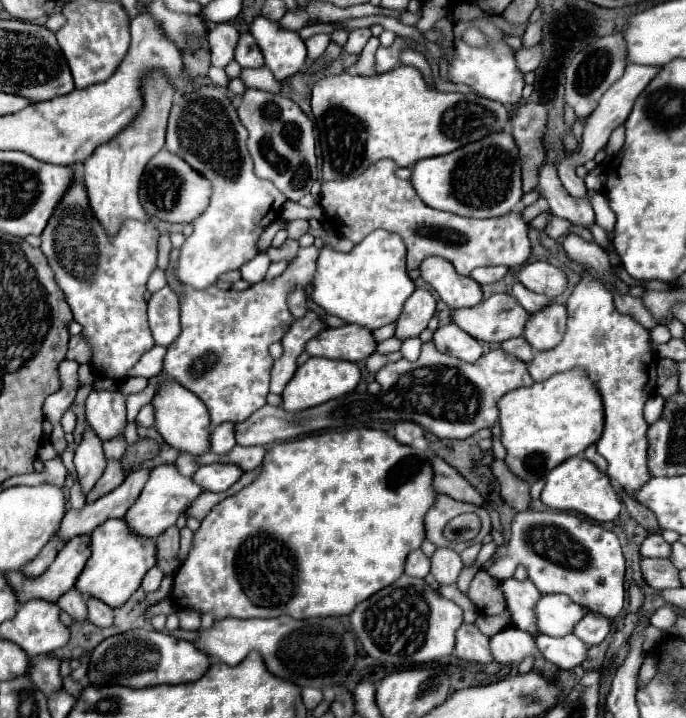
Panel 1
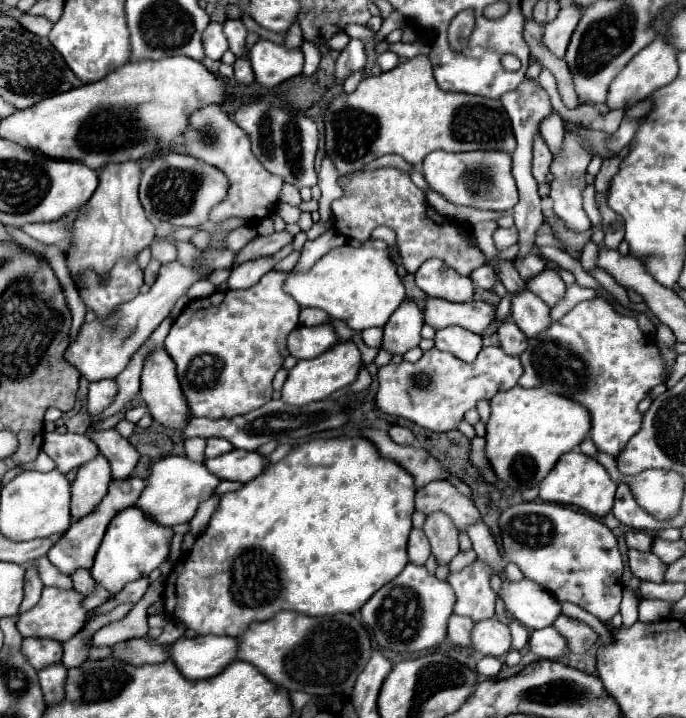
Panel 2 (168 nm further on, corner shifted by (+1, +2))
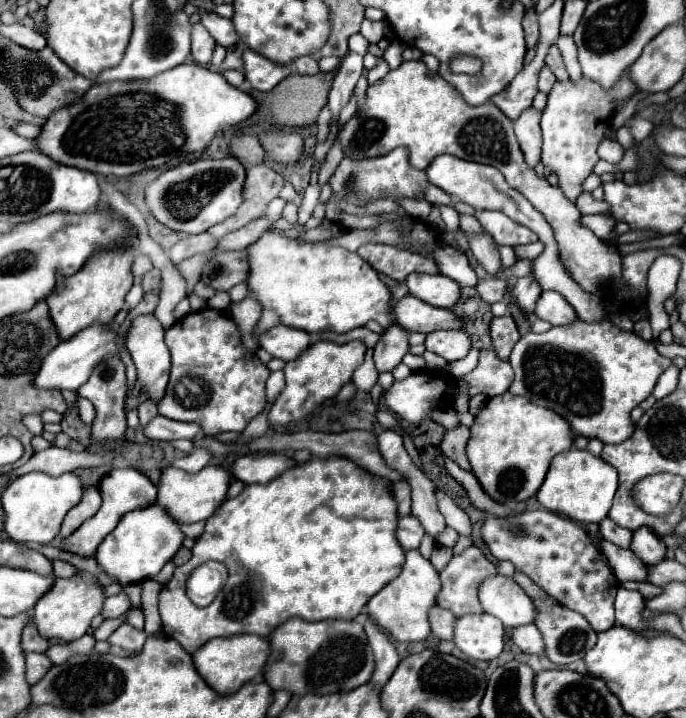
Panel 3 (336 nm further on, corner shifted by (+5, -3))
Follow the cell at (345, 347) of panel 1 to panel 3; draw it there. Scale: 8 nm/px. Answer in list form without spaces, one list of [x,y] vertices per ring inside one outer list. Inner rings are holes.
[[[275,325],[257,337],[259,347],[263,347],[273,357],[279,357],[283,361],[293,361],[299,357],[299,353],[309,347],[311,335],[301,333],[301,329],[289,329],[285,325]]]

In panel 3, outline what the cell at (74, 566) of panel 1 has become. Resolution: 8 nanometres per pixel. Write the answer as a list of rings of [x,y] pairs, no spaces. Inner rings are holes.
[[[133,467],[111,469],[109,475],[99,483],[99,491],[103,497],[101,509],[97,511],[97,515],[93,515],[89,521],[85,521],[85,525],[81,525],[81,529],[77,529],[69,539],[63,539],[65,551],[71,551],[71,553],[77,553],[83,557],[95,555],[101,541],[117,527],[117,523],[121,521],[121,517],[125,513],[135,511],[135,509],[145,509],[157,501],[157,487],[149,481],[147,475],[143,475],[141,471],[137,471]]]

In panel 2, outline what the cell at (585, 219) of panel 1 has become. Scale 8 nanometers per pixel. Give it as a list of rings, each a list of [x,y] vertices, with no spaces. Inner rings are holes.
[[[537,136],[535,144],[533,144],[533,176],[539,184],[547,184],[547,174],[551,170],[551,162],[553,162],[553,156],[551,156],[547,144],[543,142],[541,136]]]

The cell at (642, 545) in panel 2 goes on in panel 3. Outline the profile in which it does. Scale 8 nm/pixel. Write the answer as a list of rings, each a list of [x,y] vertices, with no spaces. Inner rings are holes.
[[[605,517],[601,523],[599,523],[599,533],[603,535],[603,539],[619,545],[619,547],[629,547],[629,541],[631,541],[631,531],[625,529],[625,527],[619,527],[617,523],[613,523],[609,517]]]

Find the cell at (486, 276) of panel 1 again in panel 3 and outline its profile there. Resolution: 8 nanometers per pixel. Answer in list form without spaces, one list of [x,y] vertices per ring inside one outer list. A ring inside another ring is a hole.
[[[487,277],[485,281],[479,281],[475,289],[477,289],[479,297],[485,299],[487,303],[497,303],[497,301],[503,301],[503,299],[505,299],[507,287],[509,287],[509,283],[507,283],[505,279]]]

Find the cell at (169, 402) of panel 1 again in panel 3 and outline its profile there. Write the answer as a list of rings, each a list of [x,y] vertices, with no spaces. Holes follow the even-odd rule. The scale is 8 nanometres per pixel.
[[[139,315],[131,319],[127,335],[125,335],[125,345],[133,357],[133,363],[137,367],[137,379],[143,383],[143,387],[149,391],[149,397],[157,401],[157,397],[165,395],[165,385],[169,381],[169,367],[171,367],[171,355],[165,345],[165,329],[159,323],[155,315]]]

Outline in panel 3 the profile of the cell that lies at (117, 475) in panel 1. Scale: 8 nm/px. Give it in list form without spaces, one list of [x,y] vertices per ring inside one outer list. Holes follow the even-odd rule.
[[[107,357],[105,361],[101,361],[87,383],[83,383],[77,393],[85,399],[89,399],[97,411],[93,427],[91,427],[92,445],[100,443],[104,440],[124,440],[125,429],[127,429],[125,397],[127,397],[127,377],[125,377],[125,365],[121,363],[121,359],[115,357]]]

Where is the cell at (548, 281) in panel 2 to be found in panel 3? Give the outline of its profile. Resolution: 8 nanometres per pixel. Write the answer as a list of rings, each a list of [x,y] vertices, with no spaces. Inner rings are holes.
[[[543,291],[541,299],[537,301],[535,315],[551,325],[569,325],[577,319],[575,309],[557,291]]]

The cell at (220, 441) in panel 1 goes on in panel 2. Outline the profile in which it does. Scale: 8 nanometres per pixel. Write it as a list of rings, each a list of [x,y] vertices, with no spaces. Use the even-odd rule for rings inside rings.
[[[209,438],[207,440],[207,450],[205,450],[205,456],[207,458],[215,458],[215,456],[221,456],[221,454],[227,454],[233,450],[233,444],[229,444],[229,440],[223,440],[223,438]]]

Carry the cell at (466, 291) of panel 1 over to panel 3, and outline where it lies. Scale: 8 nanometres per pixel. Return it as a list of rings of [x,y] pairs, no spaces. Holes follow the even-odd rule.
[[[413,273],[405,279],[409,293],[425,303],[457,303],[461,297],[461,287],[445,275],[423,275]]]

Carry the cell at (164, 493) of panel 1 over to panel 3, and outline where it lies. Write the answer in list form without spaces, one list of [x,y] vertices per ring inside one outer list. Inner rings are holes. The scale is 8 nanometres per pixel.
[[[207,465],[199,473],[185,473],[177,467],[165,467],[159,483],[157,505],[165,507],[179,523],[197,523],[209,519],[227,497],[231,473],[221,465]]]

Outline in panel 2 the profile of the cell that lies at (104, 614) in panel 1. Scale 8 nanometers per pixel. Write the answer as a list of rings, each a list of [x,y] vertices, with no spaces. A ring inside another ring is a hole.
[[[77,570],[77,572],[71,576],[71,580],[73,580],[73,588],[75,588],[79,594],[91,596],[91,594],[95,592],[95,580],[91,578],[89,570]]]

